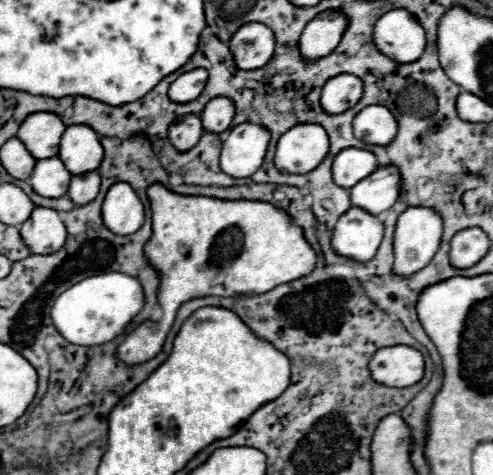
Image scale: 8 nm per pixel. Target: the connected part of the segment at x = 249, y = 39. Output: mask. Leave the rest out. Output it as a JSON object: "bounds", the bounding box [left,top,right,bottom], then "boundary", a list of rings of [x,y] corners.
{"bounds":[229,22,275,70],"boundary":[[[249,22],[233,34],[229,48],[241,70],[255,70],[271,60],[275,50],[275,34],[261,22]]]}

